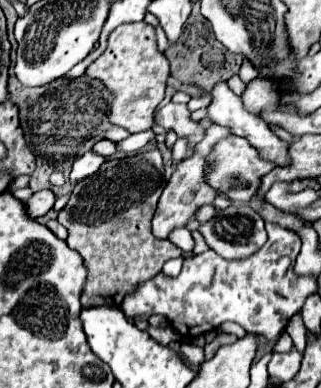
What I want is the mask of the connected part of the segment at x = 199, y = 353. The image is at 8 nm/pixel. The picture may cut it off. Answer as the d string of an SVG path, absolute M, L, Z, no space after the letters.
M182 343L180 347L180 354L191 365L200 365L205 361L203 348L192 343Z

